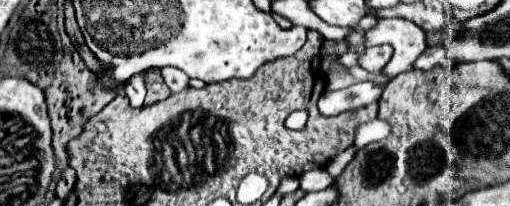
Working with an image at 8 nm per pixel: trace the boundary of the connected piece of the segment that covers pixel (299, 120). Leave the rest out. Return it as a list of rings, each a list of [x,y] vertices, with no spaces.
[[[293,111],[285,119],[285,127],[289,129],[303,129],[303,125],[305,125],[305,111]]]

